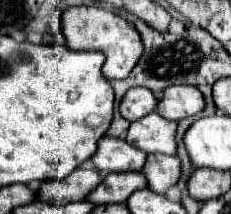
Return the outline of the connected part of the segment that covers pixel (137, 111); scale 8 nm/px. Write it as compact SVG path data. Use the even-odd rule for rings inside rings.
M134 87L124 95L120 103L120 113L124 119L132 123L132 121L142 119L146 113L156 111L156 105L158 105L158 97L150 89Z

